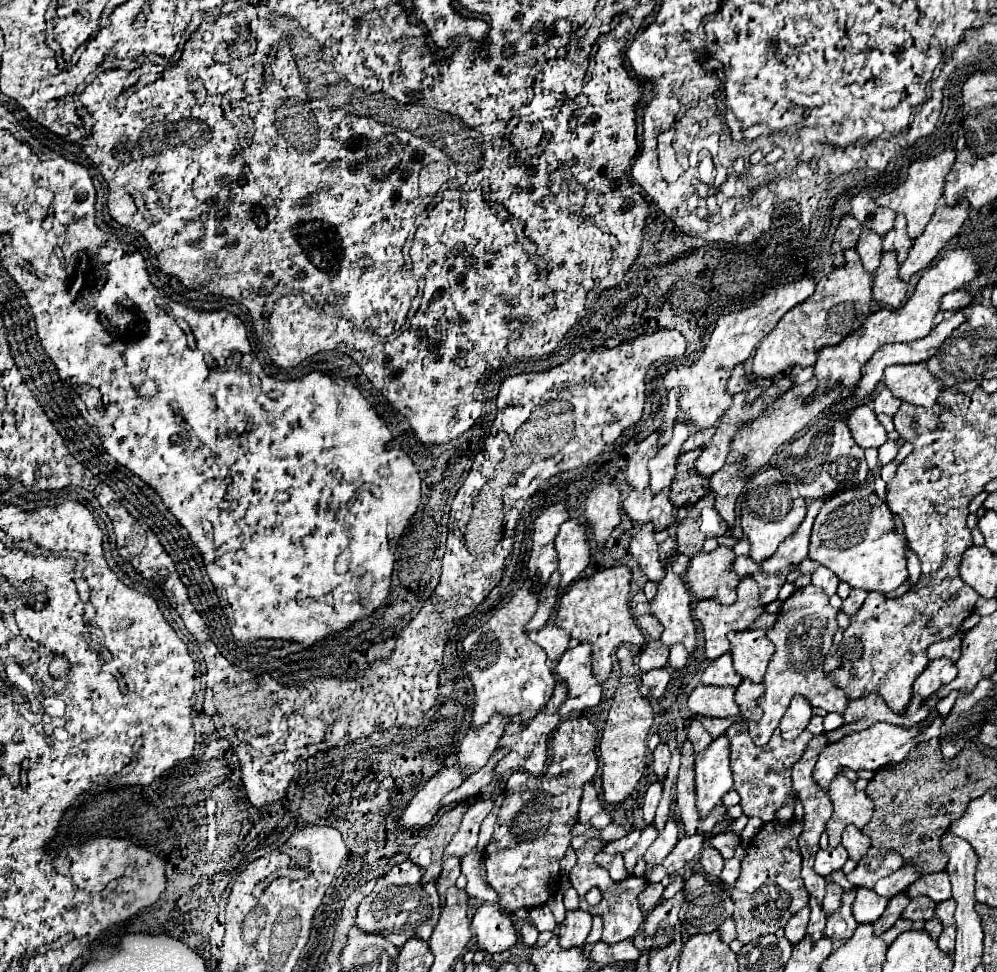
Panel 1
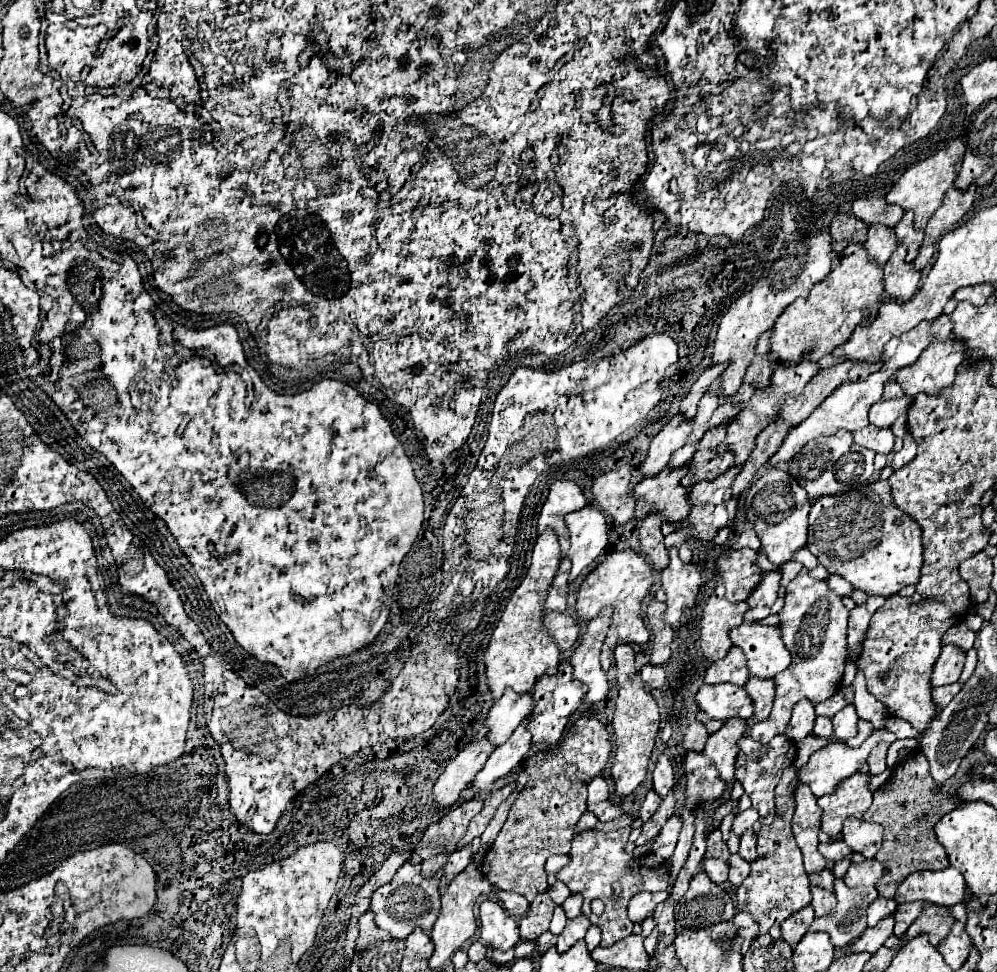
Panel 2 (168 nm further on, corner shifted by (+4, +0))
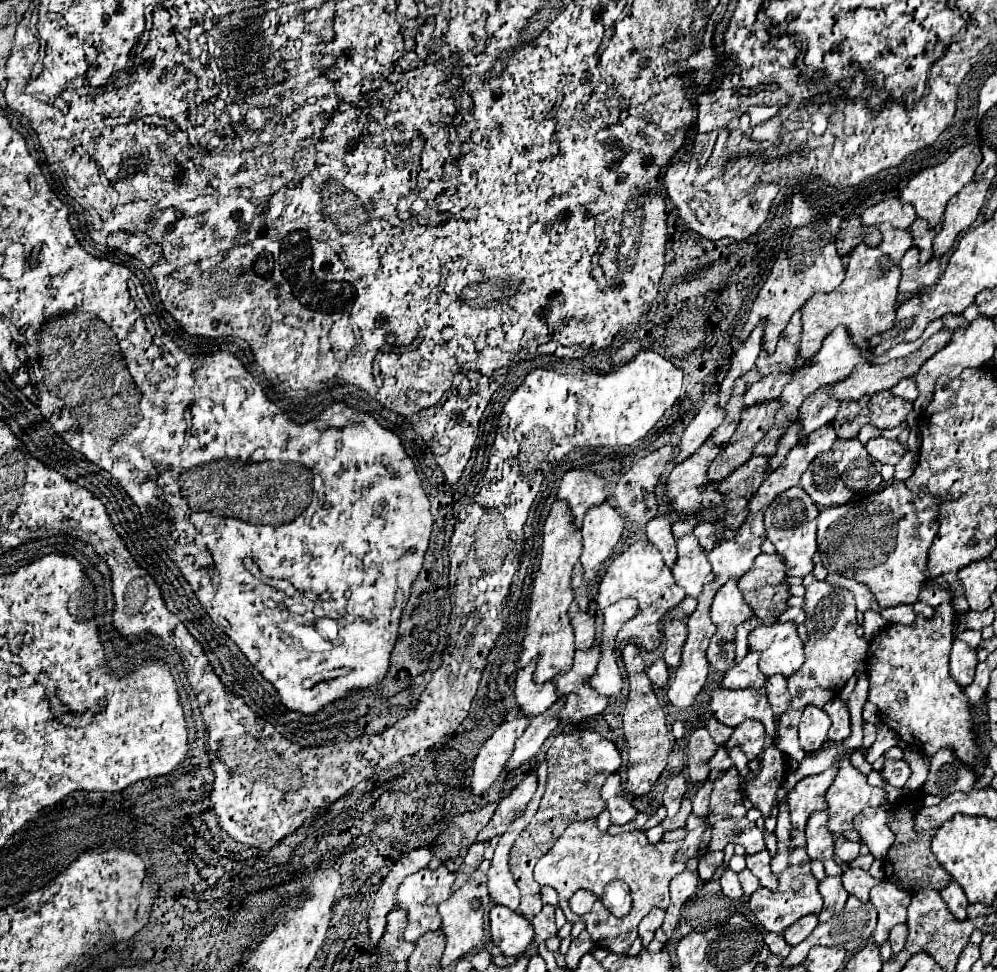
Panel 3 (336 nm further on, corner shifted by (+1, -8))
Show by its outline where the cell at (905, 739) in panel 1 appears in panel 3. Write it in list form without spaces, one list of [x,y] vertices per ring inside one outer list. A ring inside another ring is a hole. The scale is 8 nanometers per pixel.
[[[829,768],[815,776],[805,776],[789,792],[789,810],[791,810],[791,846],[805,846],[805,822],[813,810],[825,810],[827,800],[825,792],[831,786],[837,768]]]

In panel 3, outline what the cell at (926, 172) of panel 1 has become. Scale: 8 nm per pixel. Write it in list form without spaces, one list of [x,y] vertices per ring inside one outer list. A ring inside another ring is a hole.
[[[971,142],[971,144],[965,144],[961,148],[957,148],[945,162],[937,164],[937,166],[929,166],[929,168],[923,168],[921,172],[917,172],[909,184],[905,186],[905,190],[901,192],[899,200],[901,202],[907,202],[915,208],[915,214],[923,220],[927,220],[929,226],[937,226],[943,218],[943,212],[945,212],[945,206],[947,202],[963,188],[967,186],[971,180],[973,180],[973,174],[977,170],[981,162],[981,150],[979,150],[979,144],[977,142]]]

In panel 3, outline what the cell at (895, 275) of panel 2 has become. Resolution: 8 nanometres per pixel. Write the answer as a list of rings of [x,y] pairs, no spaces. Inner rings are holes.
[[[913,246],[905,252],[901,264],[901,294],[921,294],[933,288],[939,280],[939,260],[931,258],[925,266],[919,266],[919,250]]]

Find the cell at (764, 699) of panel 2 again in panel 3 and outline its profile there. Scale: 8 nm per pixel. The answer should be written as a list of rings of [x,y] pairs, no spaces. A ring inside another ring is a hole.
[[[781,674],[767,678],[765,682],[767,700],[775,716],[781,716],[789,708],[789,692],[787,692],[787,680],[781,678]]]

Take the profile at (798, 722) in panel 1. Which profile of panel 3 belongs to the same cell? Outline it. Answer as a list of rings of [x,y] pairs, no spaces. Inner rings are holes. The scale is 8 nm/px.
[[[807,706],[803,710],[801,716],[801,724],[799,724],[799,744],[805,752],[813,752],[817,748],[823,746],[823,742],[827,740],[827,730],[831,726],[829,716],[815,708],[815,706]]]

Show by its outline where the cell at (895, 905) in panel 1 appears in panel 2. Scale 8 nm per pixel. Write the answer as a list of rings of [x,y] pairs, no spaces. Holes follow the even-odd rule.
[[[888,916],[878,922],[878,926],[868,928],[854,944],[846,948],[846,954],[856,954],[856,952],[870,952],[874,954],[890,936],[894,928],[894,916]]]

